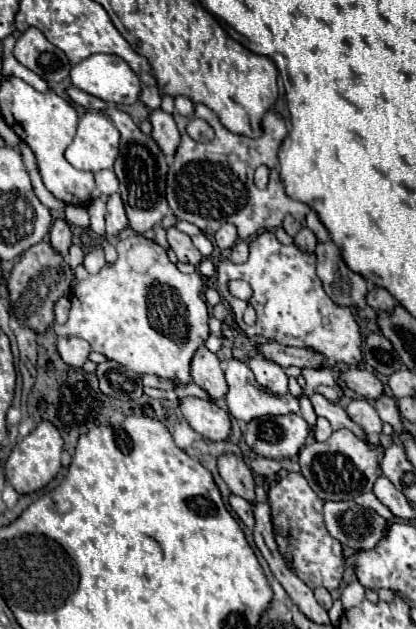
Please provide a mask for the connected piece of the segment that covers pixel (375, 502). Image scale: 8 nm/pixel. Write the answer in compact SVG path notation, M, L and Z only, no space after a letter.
M363 493L363 495L359 495L359 497L357 497L357 503L359 503L361 507L369 507L369 509L377 511L381 517L385 517L385 519L391 521L391 523L397 521L397 517L393 517L393 513L391 513L373 493Z

